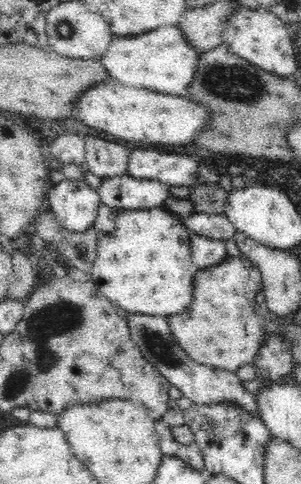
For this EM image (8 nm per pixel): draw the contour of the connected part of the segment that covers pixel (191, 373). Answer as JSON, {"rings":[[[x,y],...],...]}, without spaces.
{"rings":[[[118,311],[128,322],[131,340],[141,348],[144,359],[155,365],[162,377],[165,377],[172,387],[179,389],[184,397],[188,397],[192,404],[210,405],[221,401],[232,401],[257,418],[256,396],[255,393],[249,392],[247,384],[240,380],[235,372],[216,369],[192,360],[174,340],[165,317]]]}

